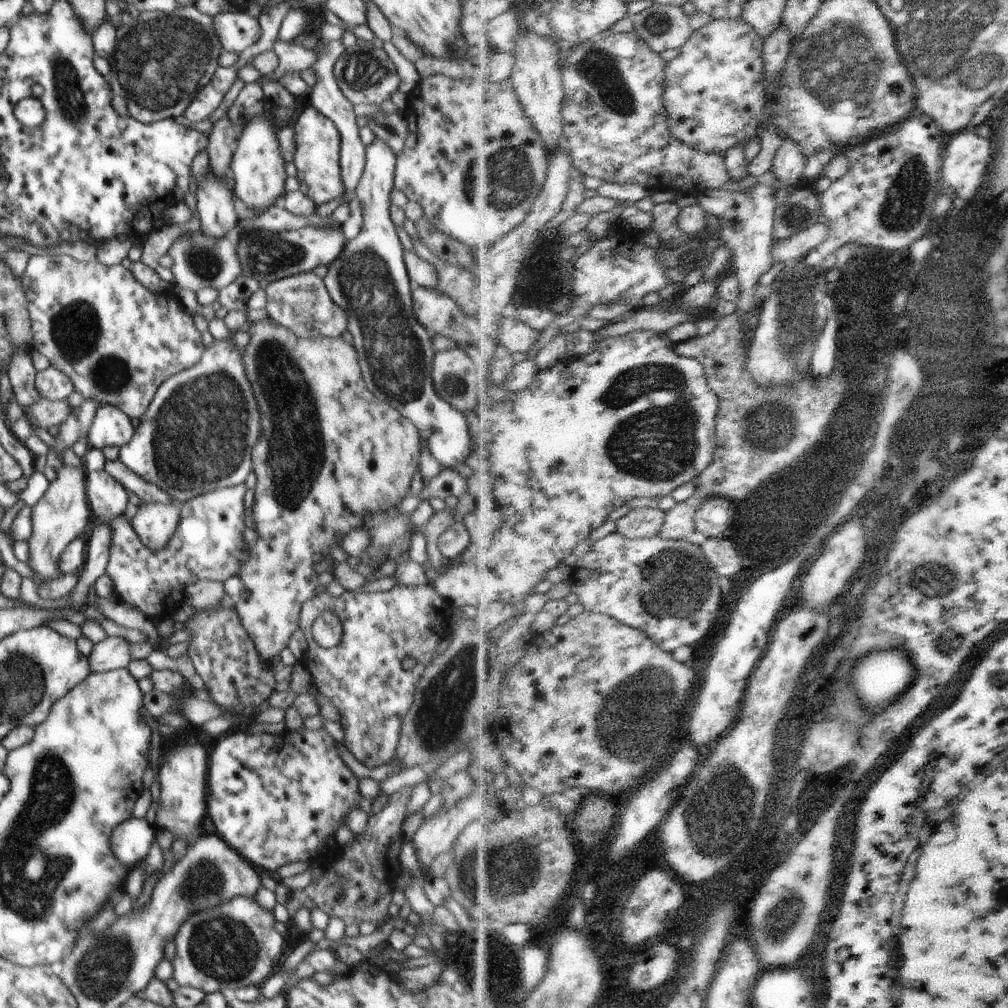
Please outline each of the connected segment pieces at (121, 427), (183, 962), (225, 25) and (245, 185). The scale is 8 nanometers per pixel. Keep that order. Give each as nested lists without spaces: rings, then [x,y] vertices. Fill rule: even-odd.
[[[112,404],[100,405],[88,431],[87,442],[89,447],[98,450],[104,446],[116,446],[118,450],[132,438],[134,429],[131,418],[119,408]]]
[[[246,896],[192,914],[174,936],[176,956],[172,960],[172,978],[180,987],[194,987],[206,995],[226,988],[260,987],[274,972],[284,950],[284,936],[276,932],[275,921],[273,913],[260,908],[255,898]]]
[[[242,10],[212,15],[214,34],[220,40],[222,50],[242,54],[261,37],[260,21]]]
[[[252,118],[248,124],[242,126],[242,134],[238,134],[237,147],[230,164],[234,179],[233,192],[249,210],[268,210],[278,198],[287,193],[284,188],[287,178],[285,161],[280,154],[277,129],[277,124],[273,120]]]

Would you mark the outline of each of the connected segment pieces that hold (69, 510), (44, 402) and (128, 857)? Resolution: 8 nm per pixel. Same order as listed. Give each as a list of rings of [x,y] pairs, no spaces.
[[[64,465],[58,470],[56,480],[46,482],[45,491],[32,507],[32,536],[28,540],[28,565],[34,573],[34,581],[43,583],[61,578],[58,562],[62,552],[78,536],[82,536],[90,515],[85,488],[86,472],[72,466]]]
[[[40,398],[40,402],[28,406],[25,418],[28,418],[29,424],[34,426],[40,426],[40,428],[52,428],[52,426],[59,426],[68,418],[70,412],[72,412],[72,406],[67,399],[59,399],[53,401],[52,399]]]
[[[134,816],[118,824],[110,834],[110,846],[114,856],[130,868],[141,864],[155,840],[156,826],[145,818]]]

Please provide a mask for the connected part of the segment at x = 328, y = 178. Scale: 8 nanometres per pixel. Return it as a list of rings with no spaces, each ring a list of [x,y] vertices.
[[[312,105],[305,106],[294,126],[296,151],[293,164],[300,182],[299,189],[316,204],[326,204],[330,200],[340,198],[344,193],[344,184],[340,172],[341,138],[336,124],[324,114],[320,114]]]

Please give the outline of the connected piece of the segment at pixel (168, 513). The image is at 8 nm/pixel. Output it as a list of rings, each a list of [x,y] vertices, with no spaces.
[[[143,503],[131,519],[132,528],[140,542],[150,550],[162,550],[174,536],[181,517],[181,506],[172,504]]]

